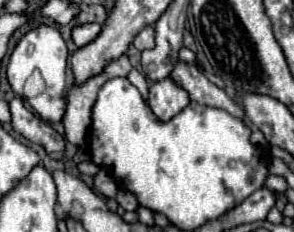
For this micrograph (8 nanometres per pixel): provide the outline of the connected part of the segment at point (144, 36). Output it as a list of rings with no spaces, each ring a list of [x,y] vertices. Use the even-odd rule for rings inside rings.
[[[149,26],[149,28],[143,28],[139,34],[137,34],[137,38],[135,38],[135,48],[139,48],[139,50],[147,50],[147,48],[153,48],[155,46],[155,32],[153,32],[153,26]]]

